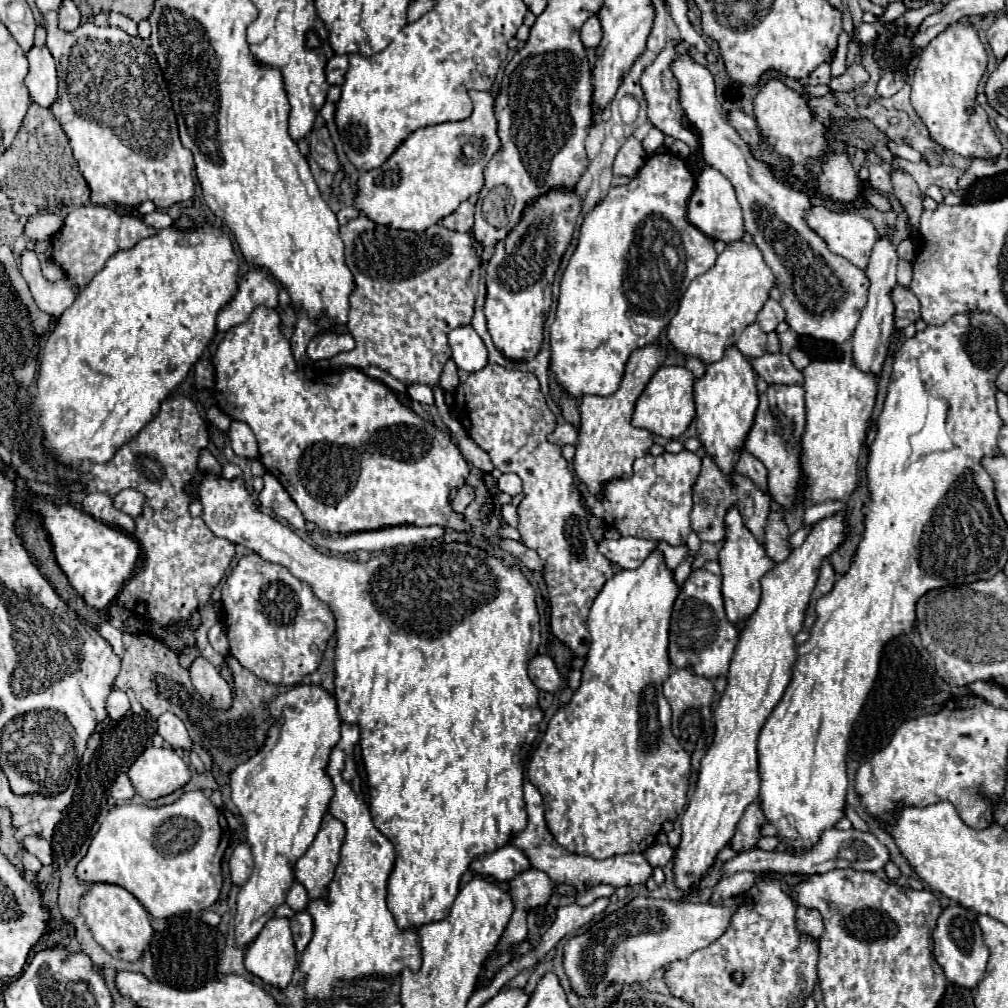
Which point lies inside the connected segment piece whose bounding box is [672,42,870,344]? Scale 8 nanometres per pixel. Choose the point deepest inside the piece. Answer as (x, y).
(823, 294)

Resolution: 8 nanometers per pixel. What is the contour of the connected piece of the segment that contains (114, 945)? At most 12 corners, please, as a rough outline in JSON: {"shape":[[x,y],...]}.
{"shape":[[116,884],[80,896],[94,940],[134,962],[154,934],[146,908]]}

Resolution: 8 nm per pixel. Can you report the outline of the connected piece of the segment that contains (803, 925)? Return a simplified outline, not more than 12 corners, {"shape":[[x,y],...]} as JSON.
{"shape":[[796,906],[796,926],[818,940],[824,932],[822,914]]}

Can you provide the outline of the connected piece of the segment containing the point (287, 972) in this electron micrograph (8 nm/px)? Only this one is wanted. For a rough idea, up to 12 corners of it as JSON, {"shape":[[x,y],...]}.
{"shape":[[272,918],[246,948],[244,966],[284,990],[296,970],[286,918]]}

